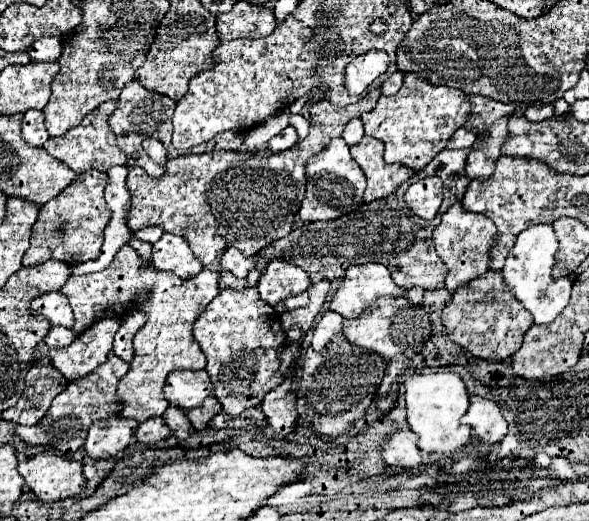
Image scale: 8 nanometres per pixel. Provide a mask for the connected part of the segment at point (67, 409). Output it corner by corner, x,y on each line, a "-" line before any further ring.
110,352
108,360
100,368
96,368
94,372
90,372
84,378
70,382
68,388
52,400
52,406
48,408
46,416
38,424
16,426
16,434
26,444
50,444
52,442
52,448
56,448
64,454
74,454
78,448
84,446
86,432
96,420
112,418
122,410
122,404
116,398
116,384
128,372
128,368
130,366
122,358
118,358
114,352

